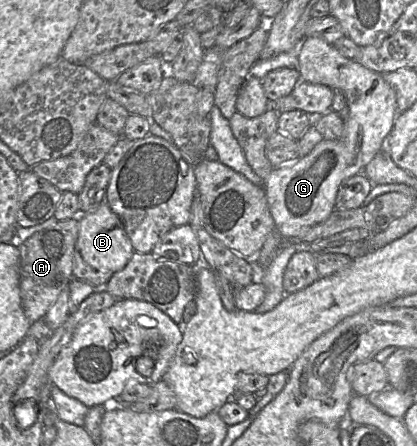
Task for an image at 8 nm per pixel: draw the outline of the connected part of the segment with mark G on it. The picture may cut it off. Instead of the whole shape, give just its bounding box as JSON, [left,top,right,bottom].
[263,37,399,241]

